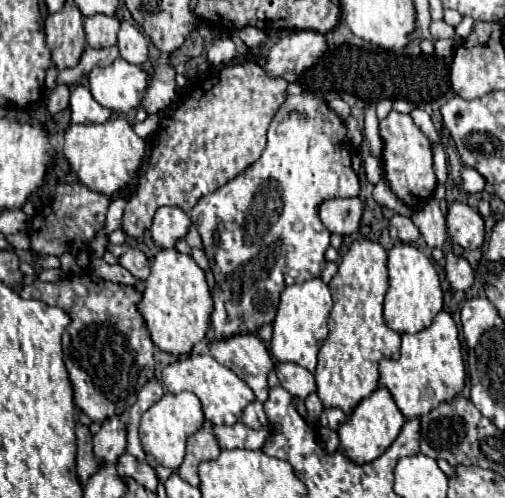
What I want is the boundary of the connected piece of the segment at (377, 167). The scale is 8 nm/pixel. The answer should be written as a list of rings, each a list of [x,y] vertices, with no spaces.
[[[366,154],[364,158],[364,172],[366,172],[366,178],[372,182],[372,184],[378,184],[384,176],[382,172],[382,164],[378,158],[374,158],[372,154]]]

